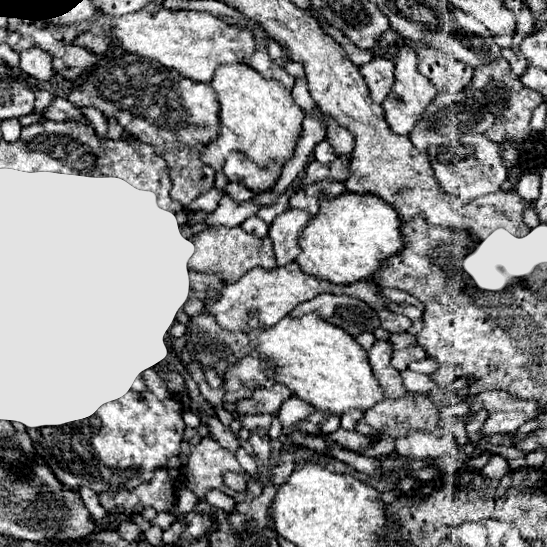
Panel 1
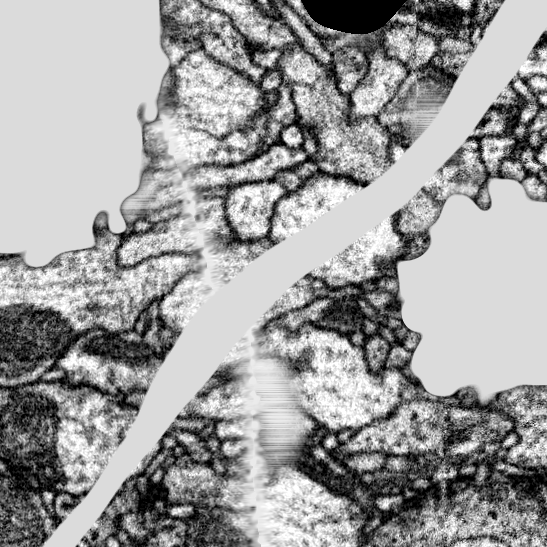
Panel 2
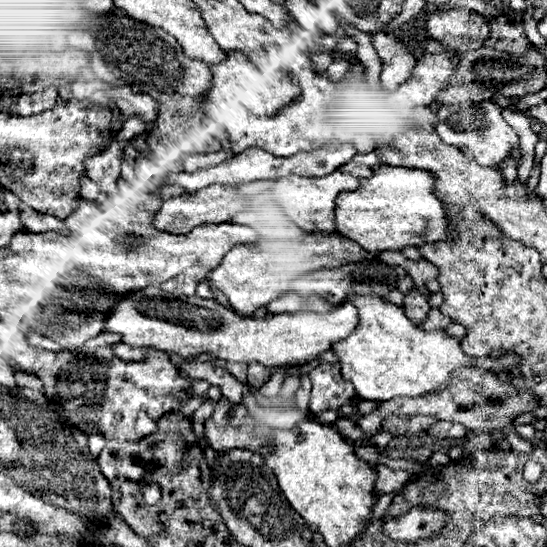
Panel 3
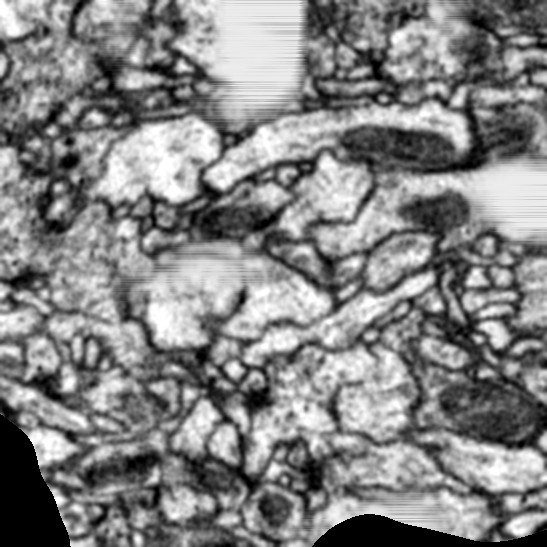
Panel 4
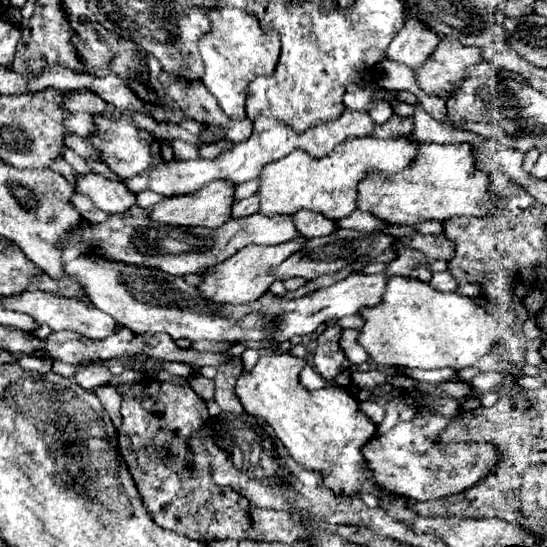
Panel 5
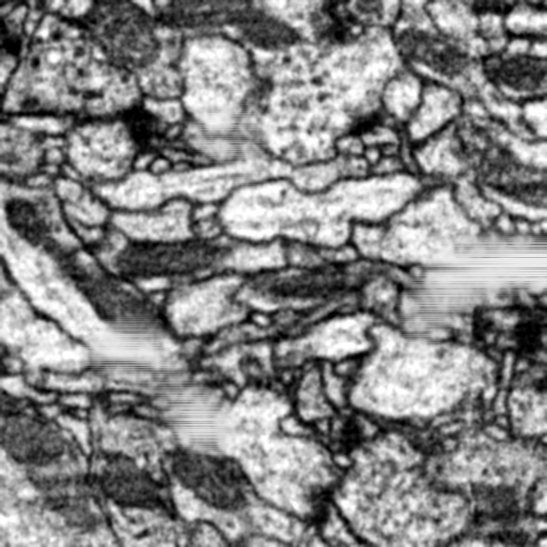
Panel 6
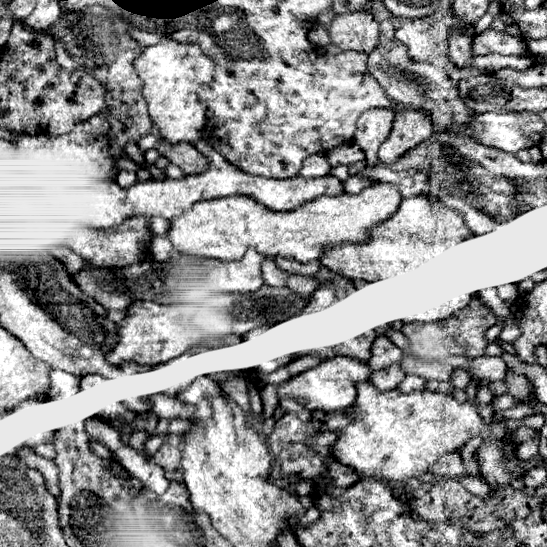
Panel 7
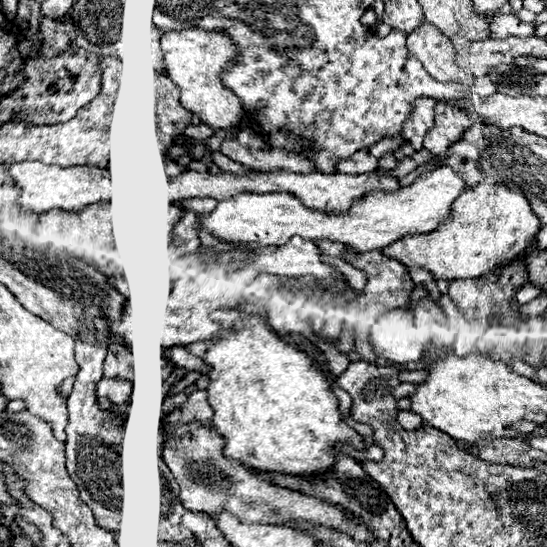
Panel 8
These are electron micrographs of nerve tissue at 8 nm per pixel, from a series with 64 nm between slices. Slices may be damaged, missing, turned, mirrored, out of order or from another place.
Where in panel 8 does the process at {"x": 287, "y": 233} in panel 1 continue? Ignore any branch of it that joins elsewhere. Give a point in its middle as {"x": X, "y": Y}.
{"x": 249, "y": 218}

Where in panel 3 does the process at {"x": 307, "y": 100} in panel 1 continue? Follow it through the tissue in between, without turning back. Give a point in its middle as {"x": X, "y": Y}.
{"x": 321, "y": 61}

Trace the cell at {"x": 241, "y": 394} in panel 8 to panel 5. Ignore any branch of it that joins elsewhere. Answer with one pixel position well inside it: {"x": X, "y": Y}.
{"x": 322, "y": 429}

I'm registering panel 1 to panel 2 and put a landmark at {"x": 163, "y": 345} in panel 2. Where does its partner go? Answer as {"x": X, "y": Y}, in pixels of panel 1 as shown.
{"x": 204, "y": 354}

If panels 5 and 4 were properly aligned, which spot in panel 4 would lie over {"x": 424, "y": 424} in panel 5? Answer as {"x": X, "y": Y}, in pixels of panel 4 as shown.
{"x": 140, "y": 60}

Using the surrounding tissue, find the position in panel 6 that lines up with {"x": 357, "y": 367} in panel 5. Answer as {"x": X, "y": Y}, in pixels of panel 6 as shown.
{"x": 335, "y": 414}

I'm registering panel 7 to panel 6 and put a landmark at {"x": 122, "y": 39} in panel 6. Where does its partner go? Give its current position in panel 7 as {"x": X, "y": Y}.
{"x": 92, "y": 47}

